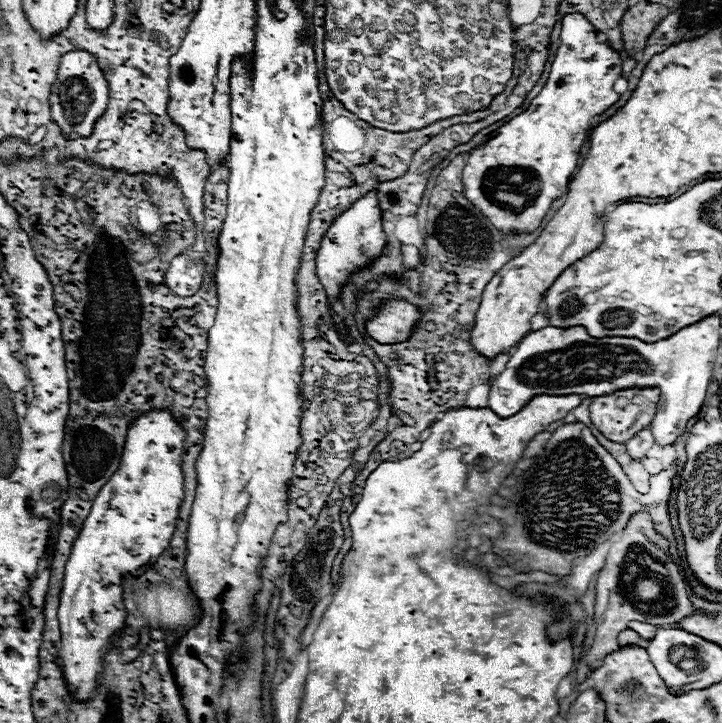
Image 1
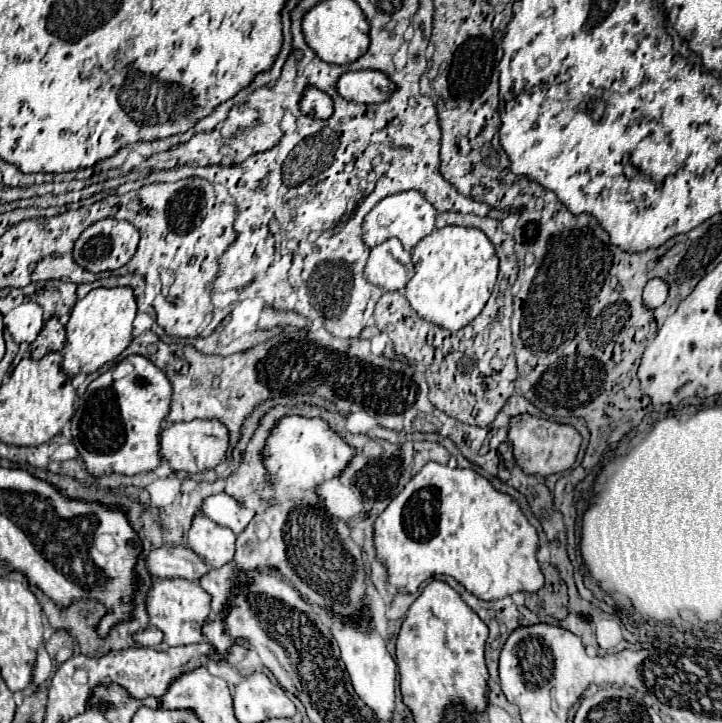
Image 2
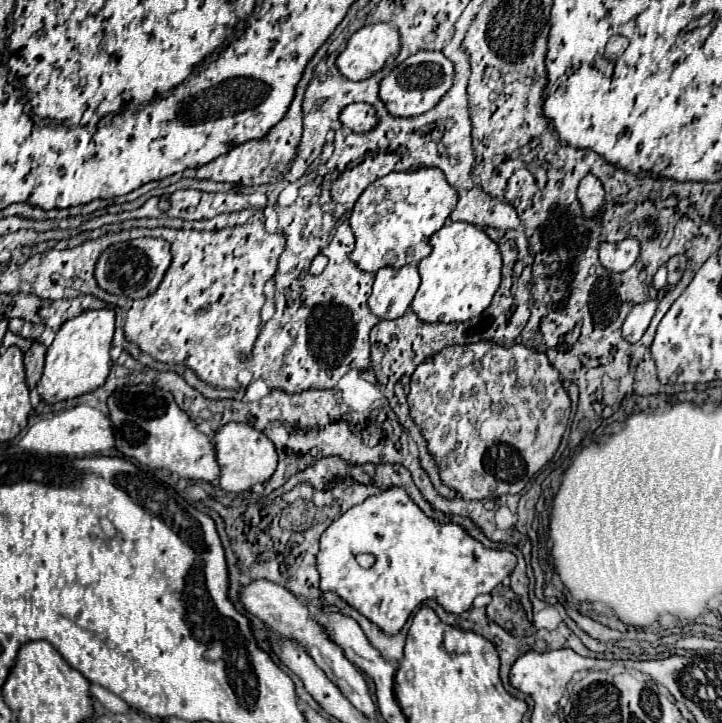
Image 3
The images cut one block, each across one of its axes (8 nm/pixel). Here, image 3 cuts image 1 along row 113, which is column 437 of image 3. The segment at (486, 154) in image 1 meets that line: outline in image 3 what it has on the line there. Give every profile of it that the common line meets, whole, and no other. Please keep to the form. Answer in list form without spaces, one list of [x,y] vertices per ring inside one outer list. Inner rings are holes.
[[[388,488],[380,494],[366,498],[334,520],[320,536],[320,552],[316,568],[320,574],[320,592],[334,592],[348,606],[366,616],[384,634],[394,636],[402,630],[408,616],[426,600],[436,600],[446,612],[466,612],[478,594],[488,594],[494,586],[502,584],[516,566],[516,556],[508,550],[484,548],[478,540],[470,538],[456,524],[438,524],[424,516],[424,512],[408,498],[404,488]],[[358,554],[372,554],[376,558],[372,568],[362,568],[356,562]]]

